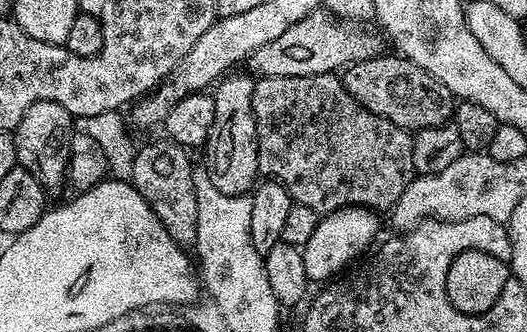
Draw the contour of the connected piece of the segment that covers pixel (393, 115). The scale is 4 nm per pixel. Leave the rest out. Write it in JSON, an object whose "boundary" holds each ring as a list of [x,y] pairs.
{"boundary":[[[382,56],[357,62],[344,71],[343,81],[349,95],[360,106],[383,120],[391,120],[391,124],[400,130],[416,132],[432,126],[443,126],[455,114],[452,92],[408,58]]]}

